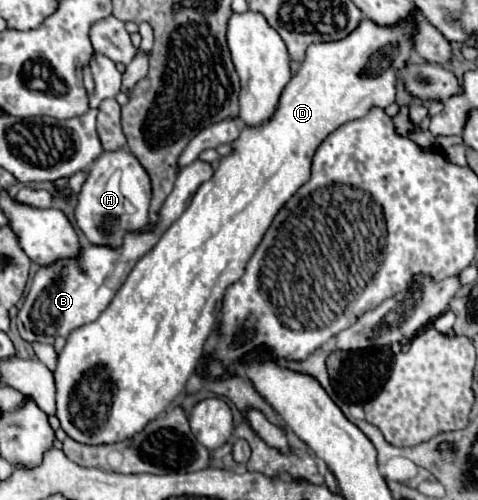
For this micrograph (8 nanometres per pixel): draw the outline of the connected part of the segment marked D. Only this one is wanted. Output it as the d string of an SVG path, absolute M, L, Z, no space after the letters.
M363 19L359 21L359 25L355 27L355 33L349 33L347 37L343 37L343 41L321 41L321 43L311 43L307 47L307 53L305 53L305 59L303 63L299 65L299 71L289 79L289 83L285 85L281 97L279 97L279 105L275 109L275 113L271 115L269 121L265 121L263 125L259 127L251 127L251 125L241 125L241 133L239 137L231 143L231 153L221 157L219 161L219 167L215 169L213 177L203 183L197 193L193 195L189 207L183 211L183 215L161 235L161 239L157 241L157 245L147 253L143 255L137 265L131 269L127 281L123 283L123 287L117 291L115 299L111 301L111 305L91 323L87 325L81 325L79 329L73 329L67 337L67 343L63 347L61 353L59 353L59 359L57 359L57 369L55 369L55 385L57 385L57 419L61 421L61 427L63 431L79 441L79 443L87 443L87 445L101 445L101 443L115 443L115 441L123 441L127 437L133 437L135 433L143 431L145 425L149 421L153 421L159 413L163 413L185 389L187 385L187 379L195 373L195 367L203 355L203 345L207 341L207 337L211 335L211 331L215 329L215 323L219 319L219 311L221 311L221 301L223 301L223 295L225 295L225 289L237 281L241 275L243 275L243 269L245 269L245 263L249 261L249 257L253 255L253 251L257 249L259 241L263 239L265 231L269 229L271 221L275 219L277 211L295 195L295 191L309 181L309 175L311 175L311 159L313 159L313 153L315 149L321 145L321 141L333 133L339 125L347 123L347 121L353 121L353 119L359 119L359 117L365 117L367 111L371 107L387 107L391 103L395 103L395 93L397 93L397 71L407 65L407 61L411 59L411 53L413 53L413 45L415 45L415 23L411 23L411 19L407 21L399 21L395 25L379 25L371 19Z

